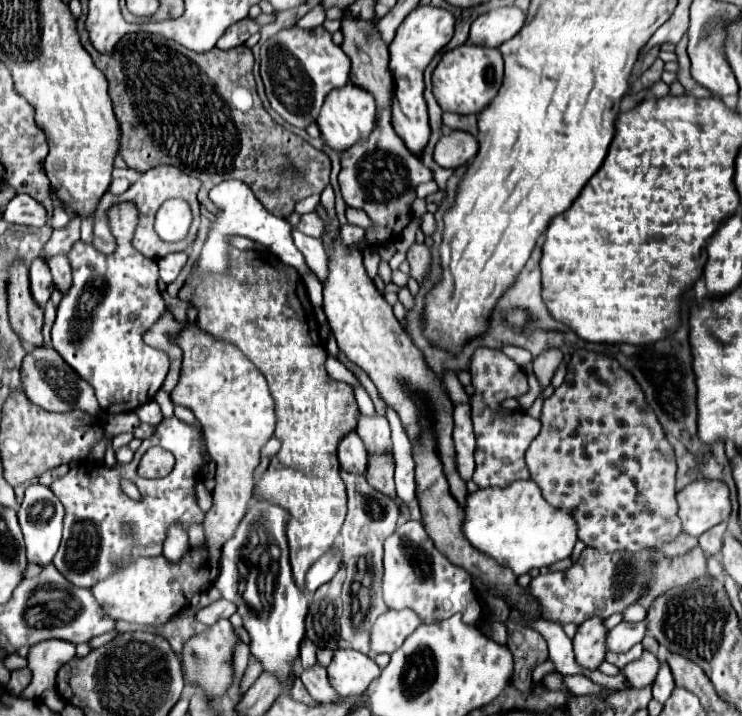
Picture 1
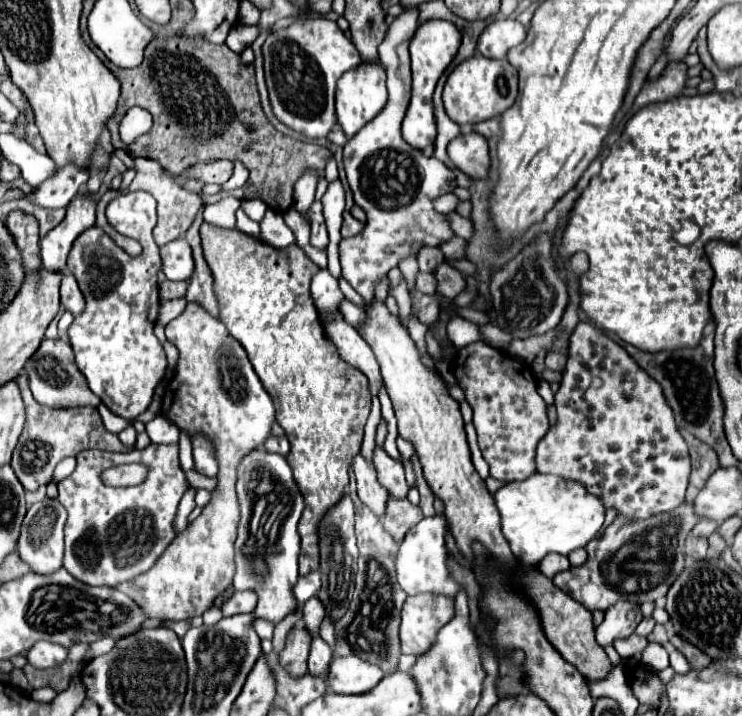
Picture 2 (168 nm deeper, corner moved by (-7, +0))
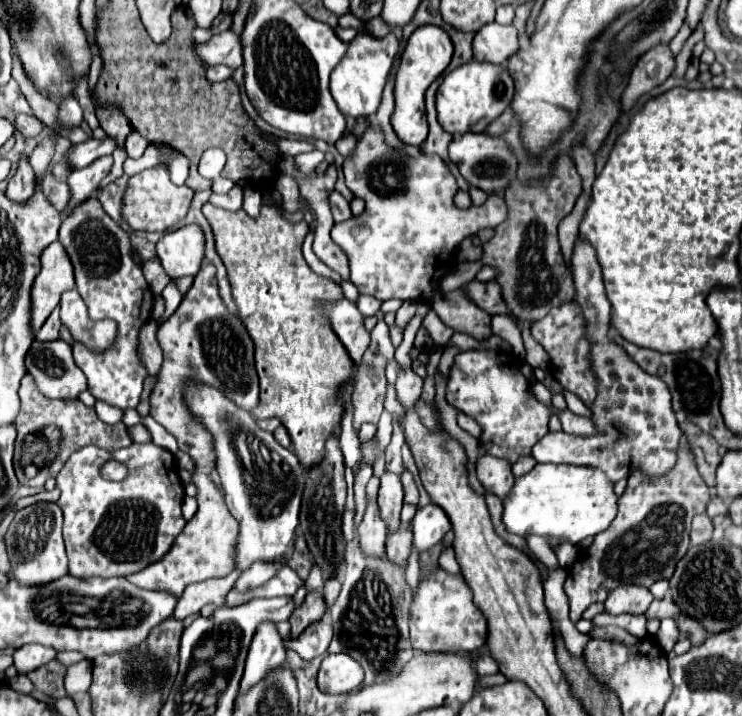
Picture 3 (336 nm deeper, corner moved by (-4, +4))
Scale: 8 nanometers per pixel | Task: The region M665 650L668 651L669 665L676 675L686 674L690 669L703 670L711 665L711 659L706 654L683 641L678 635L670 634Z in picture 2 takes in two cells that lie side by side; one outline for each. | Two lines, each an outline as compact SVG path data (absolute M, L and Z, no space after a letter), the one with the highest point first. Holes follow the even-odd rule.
M670 634L669 643L671 646L678 650L686 660L689 662L691 669L693 670L703 670L711 665L711 659L703 654L702 651L695 649L695 646L691 646L686 641L683 641L678 635Z
M666 643L665 650L668 651L669 665L672 666L676 675L683 675L690 671L691 667L686 657L673 648L671 643Z

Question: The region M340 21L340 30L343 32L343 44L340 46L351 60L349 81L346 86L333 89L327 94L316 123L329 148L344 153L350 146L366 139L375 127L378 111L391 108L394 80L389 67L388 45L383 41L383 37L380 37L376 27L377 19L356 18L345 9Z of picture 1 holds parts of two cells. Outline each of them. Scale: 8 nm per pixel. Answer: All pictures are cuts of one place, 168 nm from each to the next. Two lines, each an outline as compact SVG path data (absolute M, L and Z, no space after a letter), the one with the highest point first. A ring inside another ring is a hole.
M348 9L343 12L341 21L341 32L343 32L343 44L341 49L351 60L349 81L352 85L359 86L360 89L368 90L375 98L377 111L391 108L392 91L394 91L394 80L390 70L390 55L388 45L380 37L380 32L376 27L376 21L356 18Z
M347 81L346 86L333 89L330 94L327 94L316 123L319 125L322 139L329 148L344 153L350 149L350 146L366 139L375 127L377 115L376 101L372 94Z

